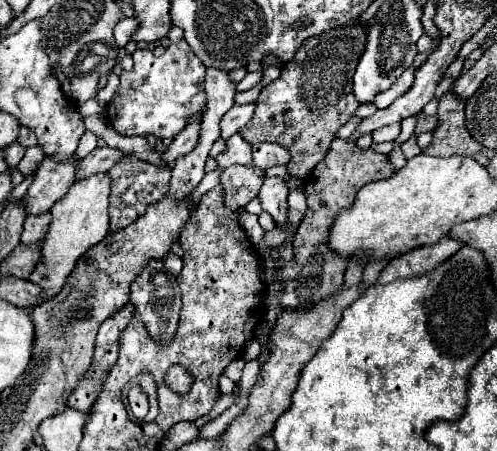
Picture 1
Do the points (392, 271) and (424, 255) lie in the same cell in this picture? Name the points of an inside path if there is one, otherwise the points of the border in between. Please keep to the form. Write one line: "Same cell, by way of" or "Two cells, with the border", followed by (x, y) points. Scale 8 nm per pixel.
Same cell, by way of (402, 260)

